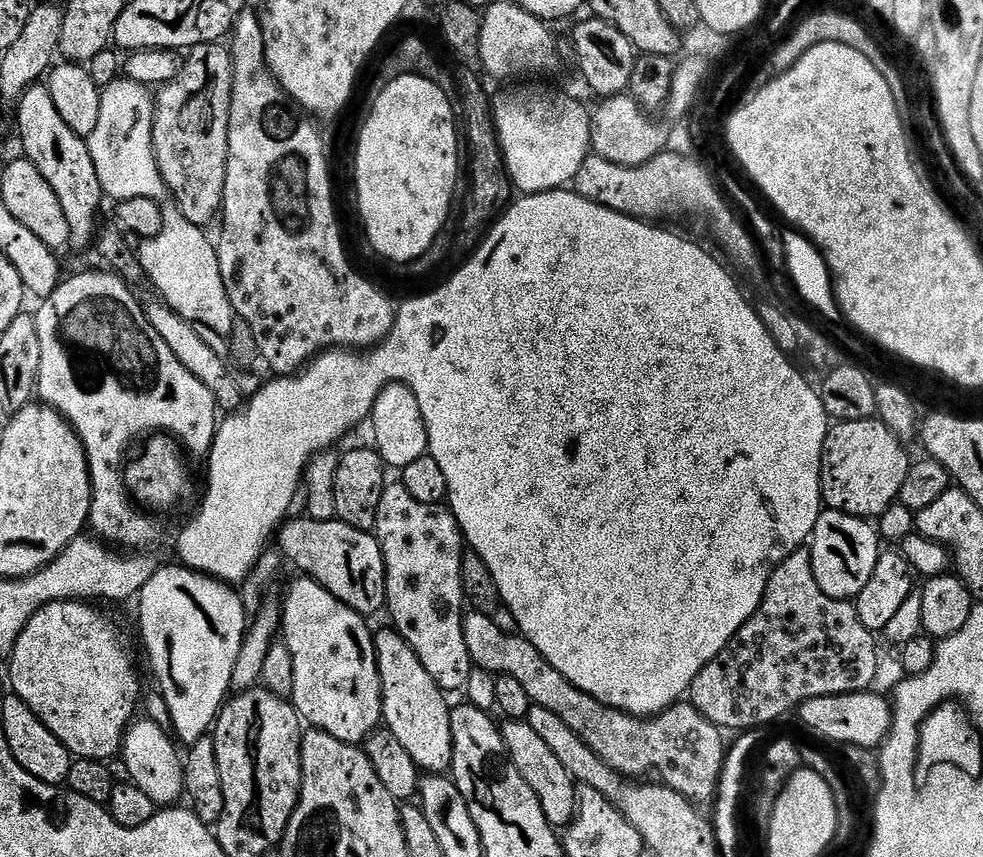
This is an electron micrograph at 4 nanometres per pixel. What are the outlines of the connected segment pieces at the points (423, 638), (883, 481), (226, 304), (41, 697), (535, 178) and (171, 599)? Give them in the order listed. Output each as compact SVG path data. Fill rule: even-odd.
M403 482L389 483L382 494L382 502L378 502L374 535L386 562L386 612L392 615L391 627L410 642L414 654L418 654L418 662L426 666L430 678L434 678L442 691L446 694L463 693L470 682L474 665L470 650L466 650L464 637L466 601L462 586L462 558L466 545L451 508L444 504L418 502Z
M879 418L833 423L828 429L824 450L820 453L820 495L831 511L878 518L891 504L897 503L910 467L905 441L899 440Z
M175 206L165 207L162 216L159 234L153 240L143 241L138 249L147 283L149 285L152 283L156 287L155 295L168 304L170 310L177 312L183 320L189 320L191 324L204 330L209 328L210 331L217 332L221 338L227 337L231 333L232 325L237 323L238 317L230 306L230 298L222 282L216 244L208 241L208 236L204 233L207 231L201 225L191 224Z
M59 600L50 606L42 606L42 610L38 610L38 614L34 614L34 618L30 618L30 622L26 622L26 630L22 630L22 638L18 638L18 646L14 646L14 654L11 660L7 661L6 668L8 668L9 678L12 679L11 691L18 698L22 698L22 702L26 702L26 706L30 706L30 710L34 710L34 714L38 714L42 726L46 726L46 730L50 730L50 734L54 734L54 738L58 738L58 742L62 742L62 746L66 746L66 750L72 757L77 760L92 759L108 762L111 761L111 756L119 757L121 755L124 747L124 733L137 719L136 707L138 710L142 704L142 689L140 690L140 676L136 673L135 666L132 665L132 652L128 649L128 644L124 641L119 626L110 617L103 616L96 608L99 607L78 600Z
M536 82L494 94L497 141L512 186L523 195L569 185L591 151L591 111L580 101Z
M157 567L154 578L150 578L140 591L140 636L144 639L158 689L169 707L175 739L187 746L213 731L216 718L229 699L234 662L238 662L246 631L246 609L241 593L235 587L205 573L193 572L191 568L175 567Z

